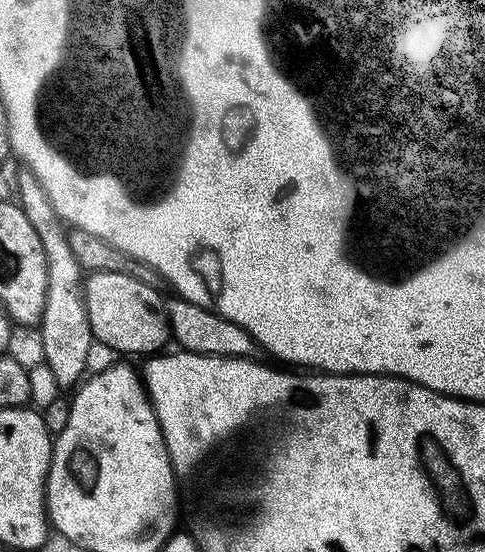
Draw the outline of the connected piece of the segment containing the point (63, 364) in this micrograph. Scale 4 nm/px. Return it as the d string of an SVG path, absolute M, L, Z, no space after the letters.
M22 166L18 170L14 174L16 198L23 213L37 231L39 241L42 242L43 253L46 254L46 306L43 308L38 325L43 359L54 374L59 389L69 388L70 390L77 387L85 377L90 352L92 348L94 349L95 343L90 330L89 315L86 314L85 308L84 271L78 266L77 258L70 249L67 227L54 210L40 179L29 168Z

